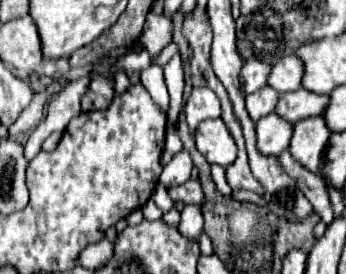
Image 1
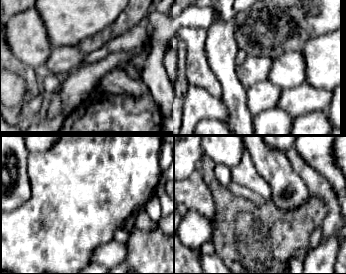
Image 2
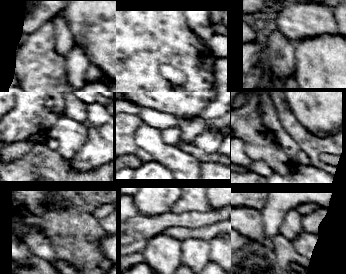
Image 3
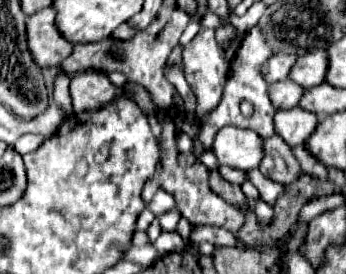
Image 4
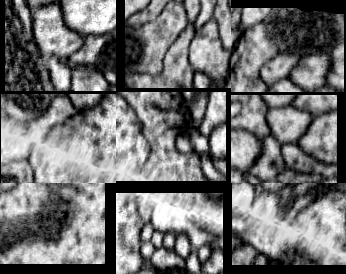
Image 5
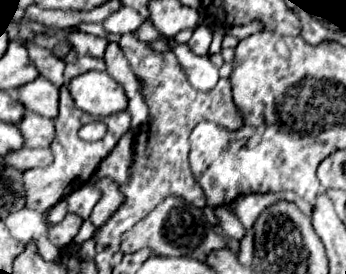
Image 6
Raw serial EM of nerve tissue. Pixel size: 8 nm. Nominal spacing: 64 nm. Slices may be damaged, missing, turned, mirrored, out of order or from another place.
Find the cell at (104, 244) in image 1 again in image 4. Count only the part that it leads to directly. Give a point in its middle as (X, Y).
(142, 256)

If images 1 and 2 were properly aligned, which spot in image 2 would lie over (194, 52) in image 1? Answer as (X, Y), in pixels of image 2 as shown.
(187, 49)

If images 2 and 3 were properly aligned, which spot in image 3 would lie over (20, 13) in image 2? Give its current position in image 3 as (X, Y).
(332, 8)

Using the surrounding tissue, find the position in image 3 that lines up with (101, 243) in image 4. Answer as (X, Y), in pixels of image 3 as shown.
(94, 44)

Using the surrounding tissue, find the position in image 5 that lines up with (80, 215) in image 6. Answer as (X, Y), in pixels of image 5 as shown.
(230, 21)

